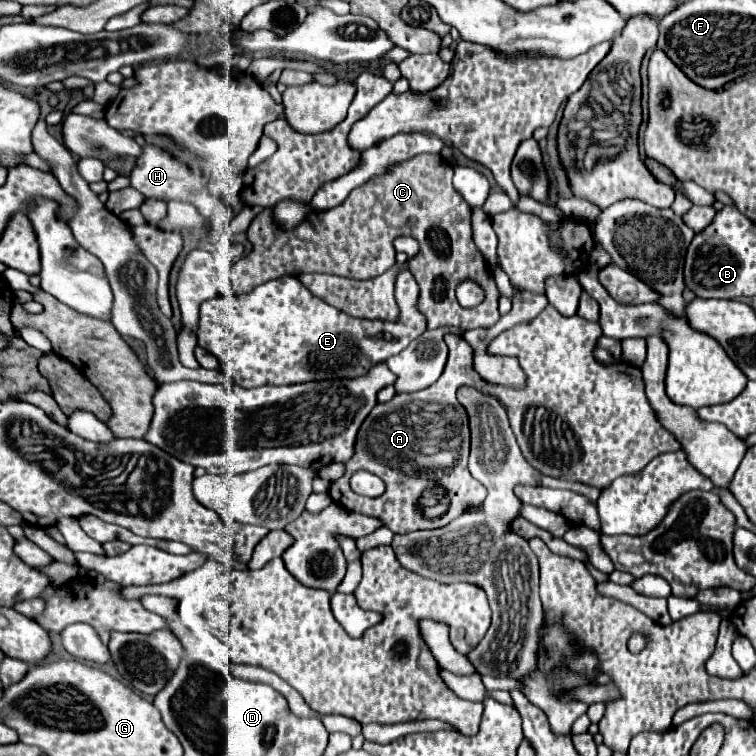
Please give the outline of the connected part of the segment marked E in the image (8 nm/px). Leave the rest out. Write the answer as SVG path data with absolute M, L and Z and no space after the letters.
M402 268L396 276L396 284L394 284L394 296L396 296L396 302L400 306L400 316L396 322L388 322L388 320L366 320L366 318L354 318L354 316L348 316L344 312L340 312L338 308L326 304L324 300L316 298L308 288L304 288L304 284L296 278L296 276L282 276L282 278L276 278L272 282L266 282L266 284L260 284L258 288L254 288L252 292L248 294L242 294L242 296L232 296L232 298L224 298L224 296L218 296L218 298L212 298L208 302L204 302L200 306L200 322L198 322L198 346L202 346L204 350L208 350L210 354L214 354L218 360L220 360L220 372L230 376L232 382L228 384L238 384L238 386L244 386L244 388L256 388L258 386L264 386L264 384L272 384L272 386L282 386L282 384L300 384L300 382L316 382L316 380L334 380L334 378L360 378L364 376L376 362L384 362L388 360L390 356L402 352L414 338L418 338L424 330L426 330L426 320L424 316L418 312L416 308L416 300L418 300L418 284L414 280L414 276L410 274L408 268Z

